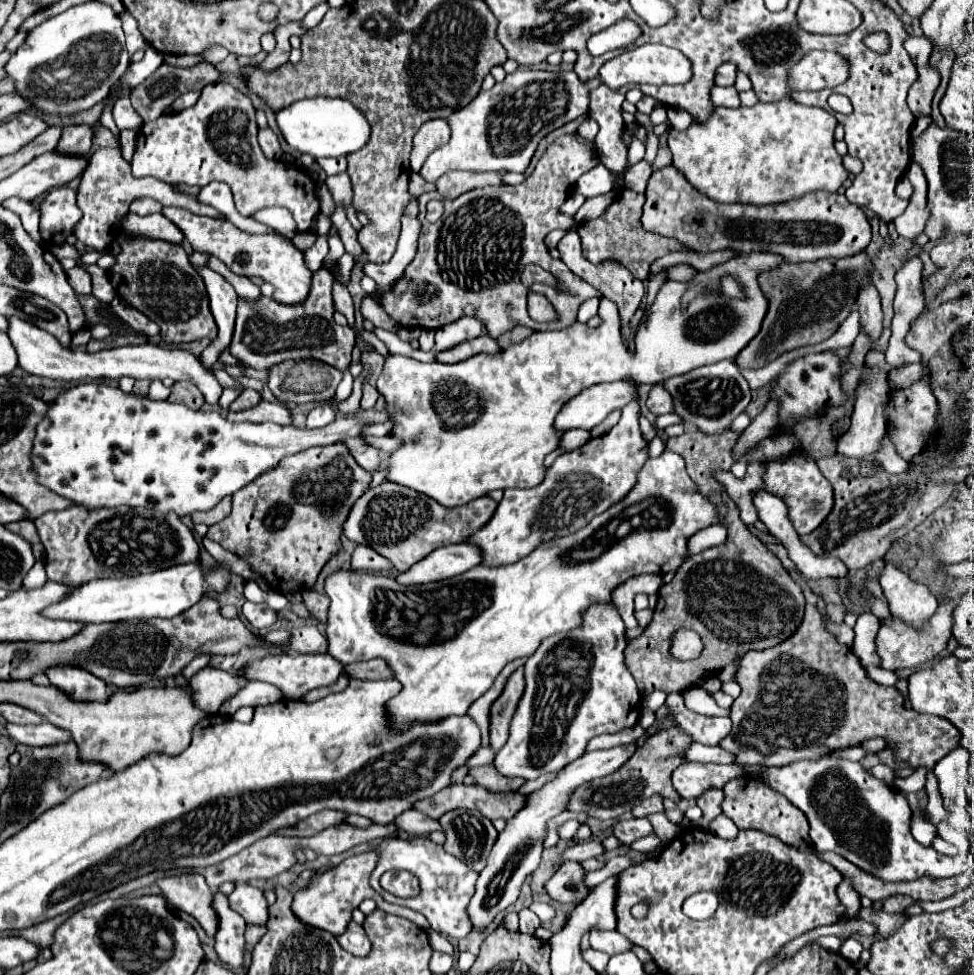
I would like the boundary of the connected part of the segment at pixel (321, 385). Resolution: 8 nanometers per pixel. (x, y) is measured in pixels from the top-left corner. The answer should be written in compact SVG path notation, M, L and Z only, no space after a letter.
M299 359L299 361L283 361L275 367L271 367L267 385L281 403L299 405L299 403L321 403L325 399L331 399L335 395L335 389L341 379L343 379L341 371L331 365L323 365L323 361Z

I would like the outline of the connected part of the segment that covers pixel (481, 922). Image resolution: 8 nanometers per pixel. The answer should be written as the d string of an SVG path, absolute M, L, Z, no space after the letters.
M629 743L629 745L619 745L613 749L585 753L583 757L575 759L571 765L565 765L563 771L559 771L555 779L547 781L541 789L529 793L523 809L515 817L511 817L507 821L505 829L499 833L499 837L489 853L487 867L479 875L477 891L469 905L469 917L473 921L473 927L487 927L499 913L503 913L509 905L513 905L517 901L525 877L529 873L533 873L541 863L543 841L547 835L547 821L551 817L567 811L567 801L571 799L571 793L575 793L575 789L579 785L585 785L591 779L605 777L605 775L617 771L633 755L633 751L635 751L635 747L633 747L633 743Z

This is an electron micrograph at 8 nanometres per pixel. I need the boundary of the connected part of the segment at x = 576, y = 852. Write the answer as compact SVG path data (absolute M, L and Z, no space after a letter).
M577 841L569 843L567 849L561 853L561 863L565 861L585 861L591 857L601 857L605 851L599 841Z

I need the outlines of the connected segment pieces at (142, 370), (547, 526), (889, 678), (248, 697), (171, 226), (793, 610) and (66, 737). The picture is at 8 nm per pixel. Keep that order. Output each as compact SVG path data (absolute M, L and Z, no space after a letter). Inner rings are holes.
M9 317L9 339L15 345L19 367L25 373L47 377L47 379L59 379L59 381L81 381L81 379L121 379L121 377L133 377L133 379L165 379L171 377L173 381L189 381L195 383L201 393L205 395L205 401L209 405L215 405L221 395L221 385L217 383L215 375L207 371L197 357L193 357L185 349L165 349L159 345L125 345L125 347L113 347L103 351L79 351L79 349L65 349L51 333L29 325L27 321L21 321L17 317Z
M637 395L635 401L631 401L623 407L623 415L621 415L619 423L607 435L589 439L581 449L559 455L555 459L553 467L549 467L545 471L545 479L537 487L505 489L505 495L499 501L491 521L487 521L487 525L483 525L483 529L479 529L479 533L475 533L471 539L467 539L467 541L471 541L471 545L479 545L479 549L483 549L481 565L501 567L501 565L515 563L515 561L523 559L525 555L529 555L539 543L551 541L561 535L571 535L571 533L583 529L585 525L589 525L595 515L599 515L599 513L607 511L611 505L619 503L619 499L623 499L633 489L633 485L637 481L637 473L647 461L647 443L639 431L639 415L641 415L641 409L639 409L639 395Z
M867 667L867 673L877 681L877 683L883 683L883 685L895 685L899 681L897 673L893 671L887 671L887 669L877 669L877 667Z
M249 681L241 687L241 691L231 697L229 701L223 703L223 707L219 709L221 715L231 717L239 707L249 705L249 707L257 707L257 705L267 705L267 703L275 703L279 701L283 695L277 687L269 685L269 683L259 683L259 681Z
M127 213L127 217L123 217L121 231L123 233L139 233L139 237L155 237L161 241L171 241L177 245L181 245L185 239L181 229L175 227L175 223L171 223L161 213L153 213L153 215L145 215L145 217Z
M691 431L679 437L669 437L667 441L667 449L679 453L685 459L687 471L699 485L699 491L711 499L711 503L715 503L719 521L729 529L729 533L723 545L705 549L683 561L673 581L659 589L659 603L651 623L645 627L645 633L637 639L627 639L625 665L637 681L643 697L655 689L665 693L681 693L683 689L695 687L699 679L717 673L735 657L741 659L751 649L767 649L779 641L785 641L801 625L805 607L801 587L791 579L781 561L765 547L765 543L747 531L745 523L739 519L737 507L727 497L725 489L711 477L713 469L731 469L735 463L731 451L740 435L736 431L719 435ZM679 625L697 629L701 635L705 649L699 659L681 663L669 655L669 637Z
M7 723L7 731L15 743L23 743L29 747L51 747L59 745L63 741L71 741L71 733L65 729L59 729L51 723L41 723L41 725L13 725Z

